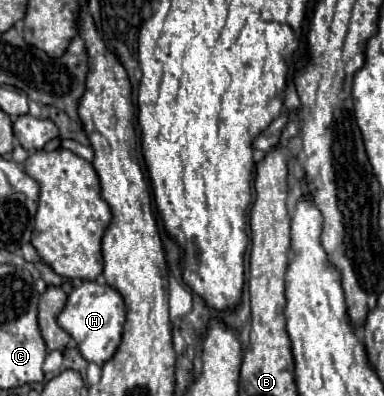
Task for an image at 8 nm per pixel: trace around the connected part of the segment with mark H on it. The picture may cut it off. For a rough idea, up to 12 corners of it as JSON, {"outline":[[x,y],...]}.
{"outline":[[85,281],[57,317],[85,361],[103,367],[125,325],[123,297]]}

